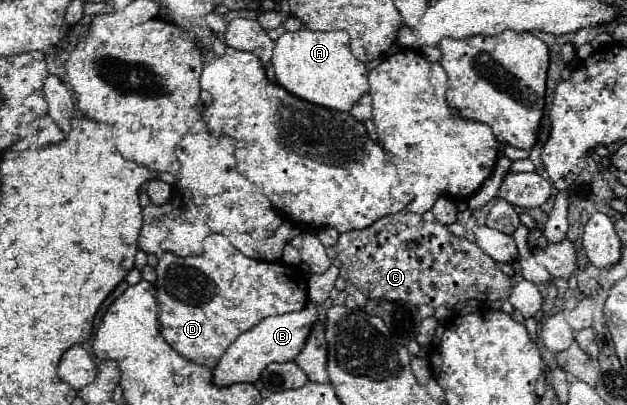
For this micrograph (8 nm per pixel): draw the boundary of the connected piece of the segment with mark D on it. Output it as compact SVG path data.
M209 234L203 242L203 252L195 256L175 256L173 252L165 252L157 264L157 300L159 300L159 322L163 340L173 346L181 356L215 368L221 354L229 348L229 344L243 332L261 322L271 314L297 312L307 306L307 276L299 266L255 260L241 254L231 246L225 234Z

